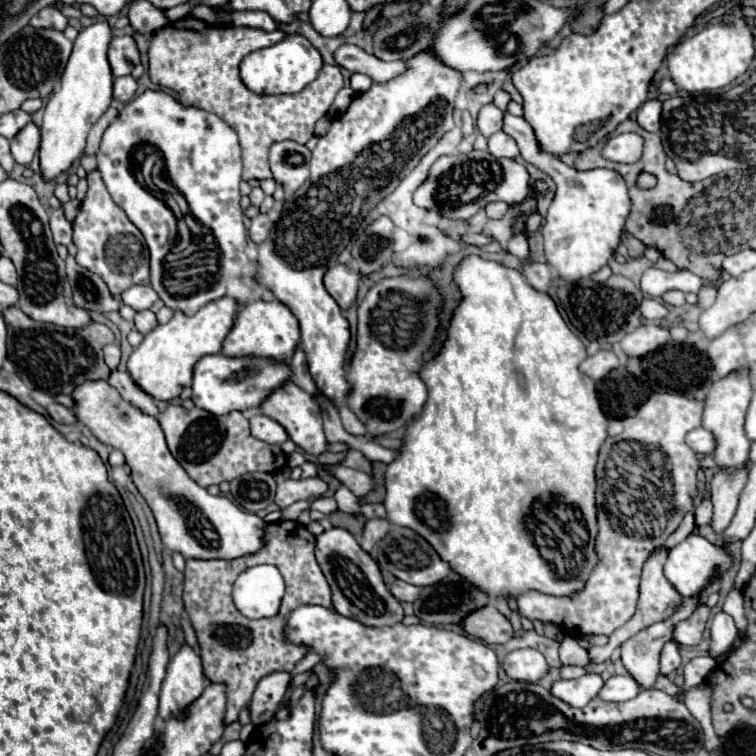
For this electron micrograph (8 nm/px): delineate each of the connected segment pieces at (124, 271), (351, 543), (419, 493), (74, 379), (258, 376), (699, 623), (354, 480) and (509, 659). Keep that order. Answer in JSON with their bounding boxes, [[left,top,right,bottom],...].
[[73,173,149,295],[315,529,405,627],[383,255,608,599],[3,307,115,395],[193,353,289,415],[673,605,709,645],[327,463,374,497],[503,649,549,683]]

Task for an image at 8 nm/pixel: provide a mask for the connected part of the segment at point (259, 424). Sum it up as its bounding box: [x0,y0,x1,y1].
[249,413,287,445]

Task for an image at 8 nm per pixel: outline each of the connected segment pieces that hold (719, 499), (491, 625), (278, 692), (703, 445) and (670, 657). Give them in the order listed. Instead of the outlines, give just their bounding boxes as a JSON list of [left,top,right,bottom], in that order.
[[711,469,747,533],[463,605,513,645],[249,673,291,727],[685,427,715,455],[659,641,681,675]]

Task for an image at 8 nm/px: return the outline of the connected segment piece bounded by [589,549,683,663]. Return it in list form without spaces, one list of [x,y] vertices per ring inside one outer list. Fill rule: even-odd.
[[[655,549],[655,551],[651,553],[651,557],[647,559],[647,563],[645,563],[645,567],[643,567],[643,575],[641,575],[641,595],[639,595],[639,603],[637,603],[635,615],[633,615],[625,625],[621,625],[617,631],[613,631],[613,635],[609,635],[609,643],[607,643],[607,645],[603,645],[603,647],[591,647],[591,649],[589,649],[593,663],[603,663],[603,661],[607,661],[607,659],[611,657],[611,653],[617,649],[617,645],[621,645],[621,643],[627,641],[629,637],[637,635],[637,631],[641,631],[641,629],[645,629],[645,627],[657,623],[657,621],[667,619],[667,617],[681,605],[681,599],[683,599],[683,597],[677,595],[677,591],[673,589],[673,585],[665,579],[665,575],[663,575],[663,571],[661,571],[661,567],[663,567],[663,563],[665,563],[665,555],[667,555],[667,551],[663,551],[663,549]]]

